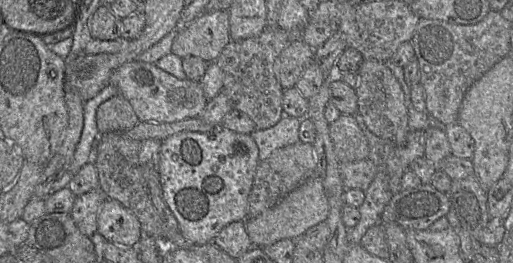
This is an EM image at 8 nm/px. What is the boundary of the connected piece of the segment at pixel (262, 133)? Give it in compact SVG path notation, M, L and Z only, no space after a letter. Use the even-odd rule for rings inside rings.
M283 116L274 126L255 129L251 137L258 146L259 160L265 160L275 149L299 142L301 119Z

